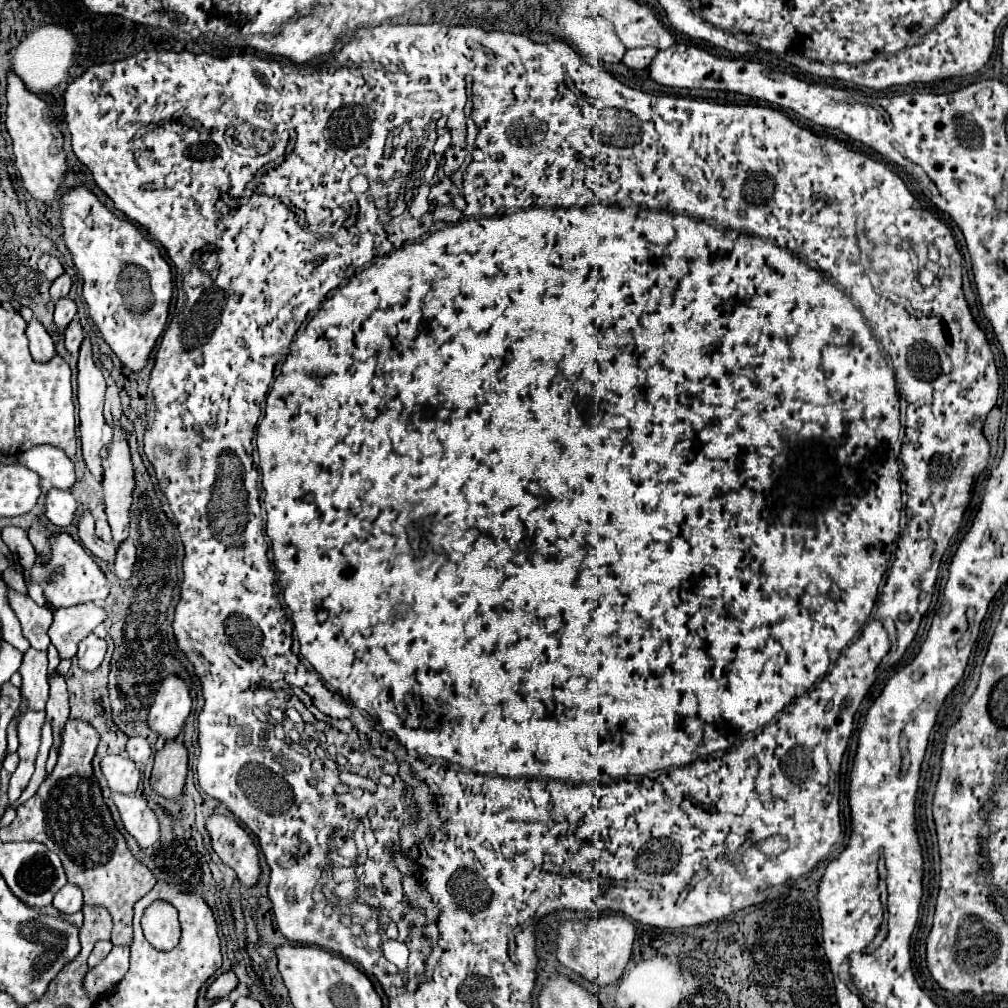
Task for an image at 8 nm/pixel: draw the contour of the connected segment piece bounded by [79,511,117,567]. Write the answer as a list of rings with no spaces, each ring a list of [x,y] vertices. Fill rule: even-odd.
[[[85,511],[83,517],[81,517],[81,521],[79,521],[79,539],[81,539],[81,543],[85,545],[87,551],[91,551],[95,557],[107,561],[107,565],[113,567],[117,547],[113,547],[113,545],[107,547],[107,545],[95,535],[95,519],[91,517],[89,511]]]

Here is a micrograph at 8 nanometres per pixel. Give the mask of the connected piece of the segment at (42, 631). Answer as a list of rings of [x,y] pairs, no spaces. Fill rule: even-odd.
[[[7,587],[7,601],[9,601],[9,607],[15,611],[15,615],[23,627],[23,635],[29,639],[31,647],[45,651],[49,647],[47,631],[51,627],[53,613],[45,607],[39,607],[25,593],[19,593],[11,587]]]

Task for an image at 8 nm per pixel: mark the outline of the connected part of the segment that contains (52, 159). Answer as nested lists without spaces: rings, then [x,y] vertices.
[[[9,73],[7,85],[7,117],[5,125],[13,139],[13,153],[15,153],[15,167],[21,173],[23,187],[41,203],[51,207],[55,203],[57,191],[63,187],[63,179],[67,173],[67,159],[63,151],[63,135],[59,125],[55,123],[55,115],[49,105],[31,93],[19,77]]]

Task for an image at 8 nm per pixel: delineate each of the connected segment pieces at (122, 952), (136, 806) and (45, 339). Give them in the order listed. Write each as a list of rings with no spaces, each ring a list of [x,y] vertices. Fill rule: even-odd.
[[[114,946],[100,966],[88,968],[83,981],[91,1001],[97,1001],[112,984],[117,984],[129,969],[129,948]]]
[[[113,793],[113,801],[121,813],[125,829],[139,841],[139,845],[151,847],[159,839],[159,821],[145,799],[137,795]]]
[[[35,319],[27,325],[27,337],[29,337],[29,349],[35,361],[39,363],[49,363],[57,351],[53,345],[53,339],[49,337],[49,333],[43,329],[41,323],[37,323]]]

